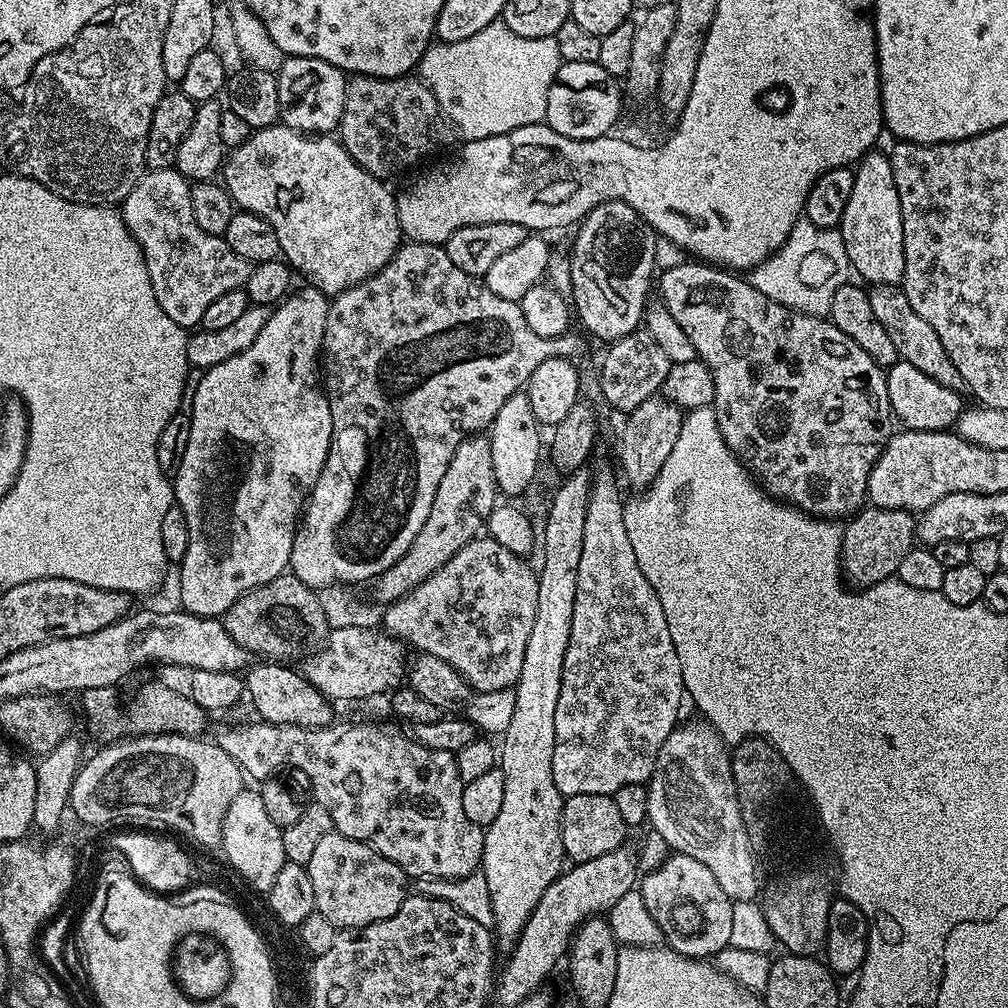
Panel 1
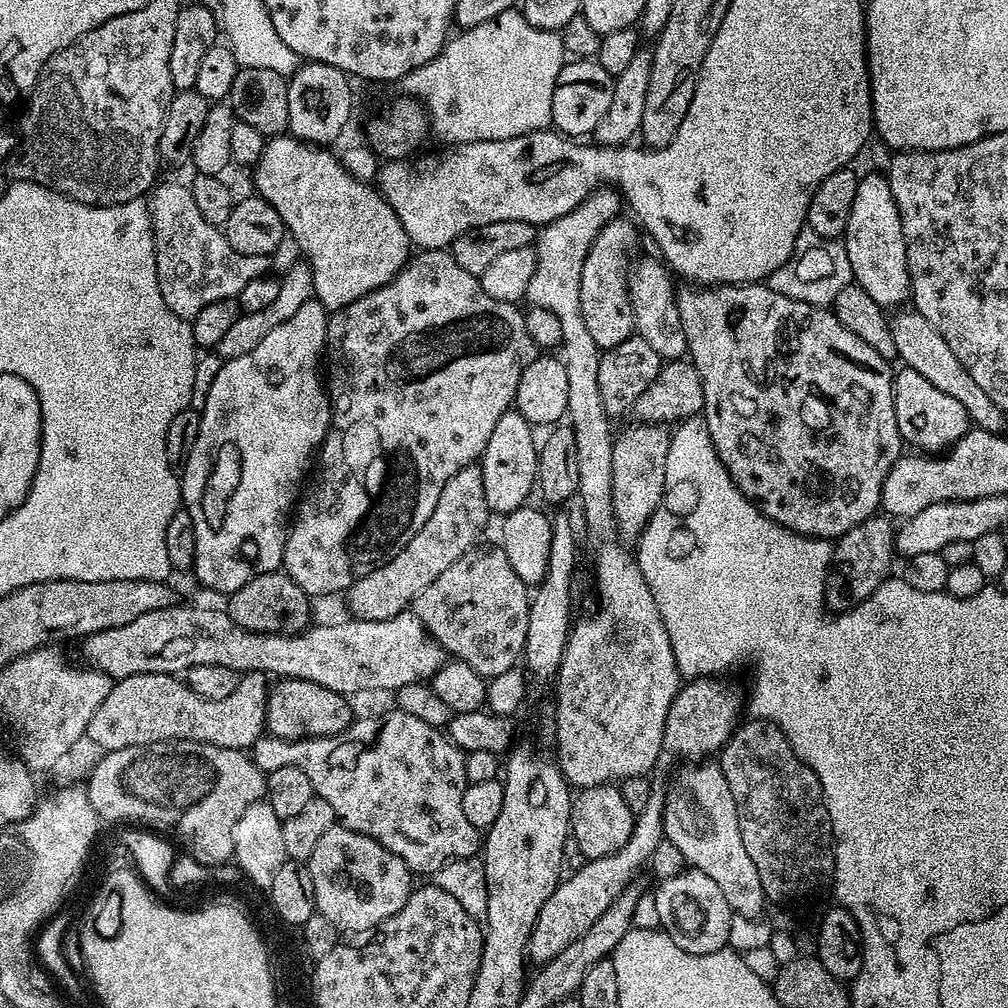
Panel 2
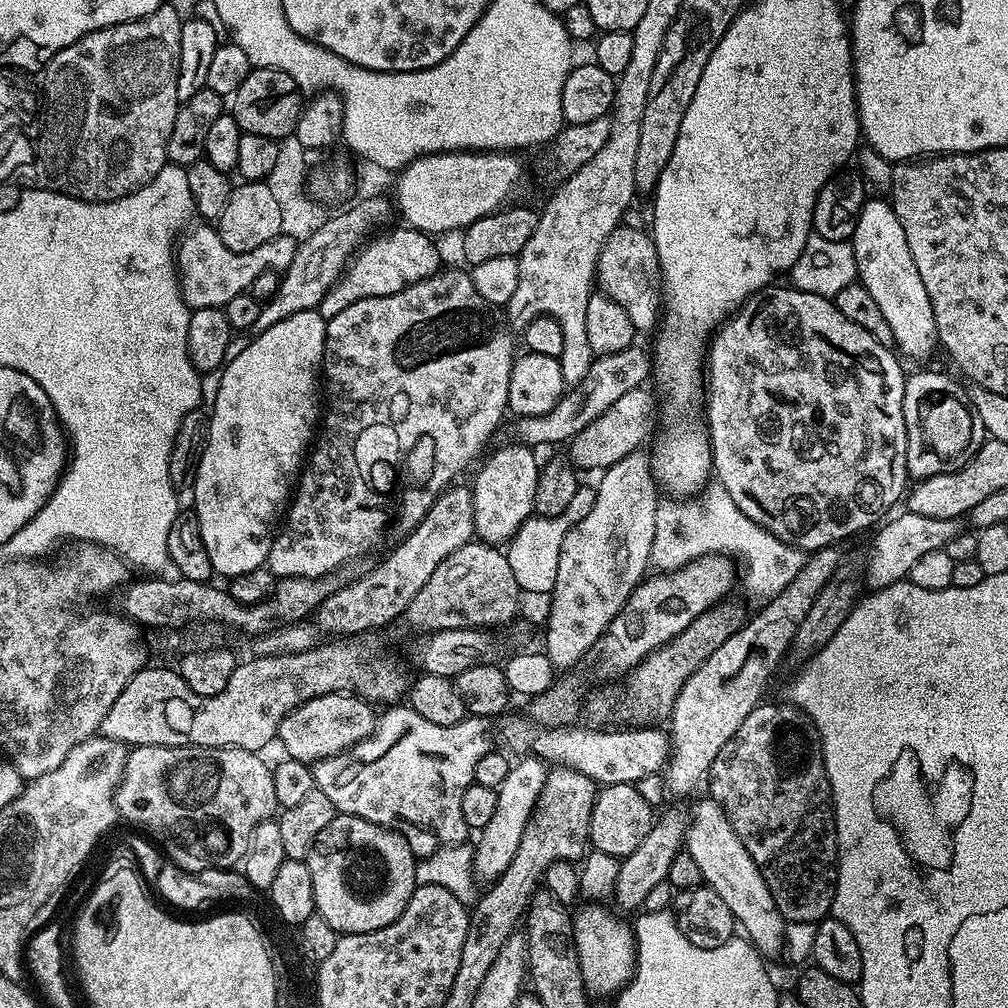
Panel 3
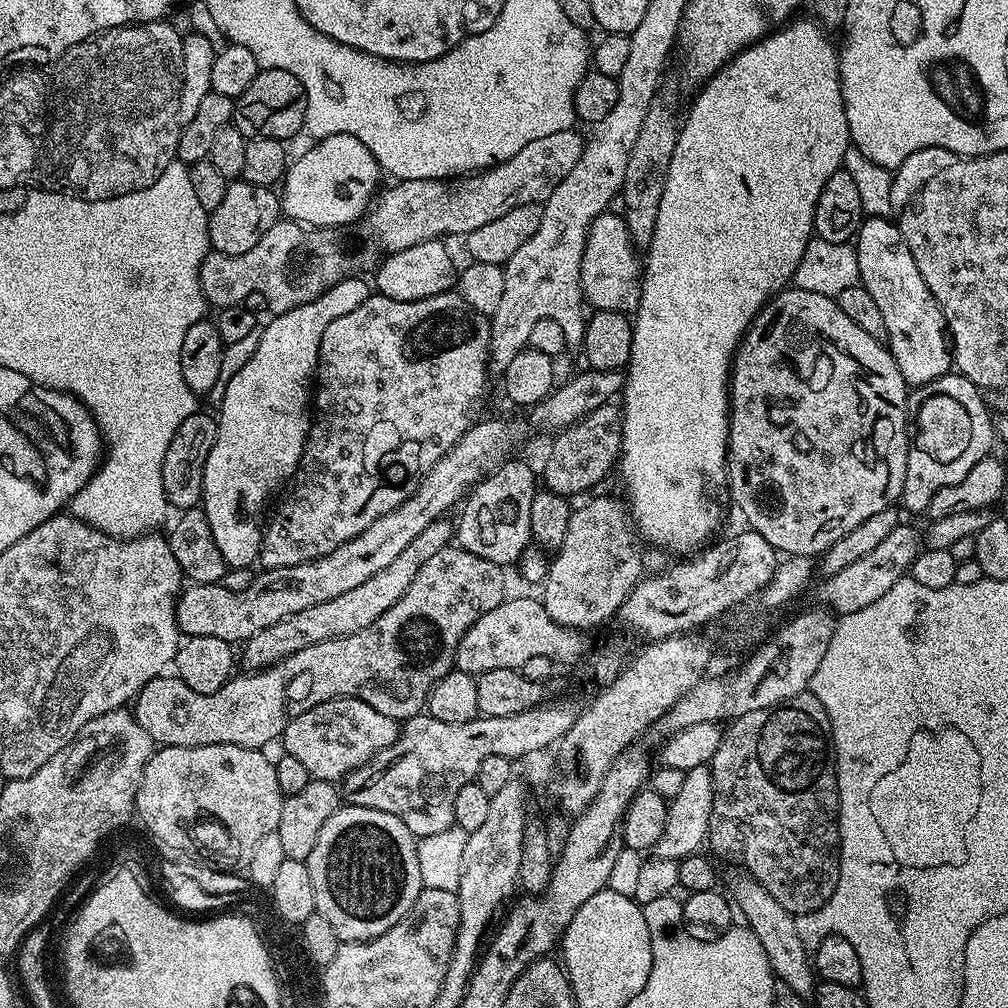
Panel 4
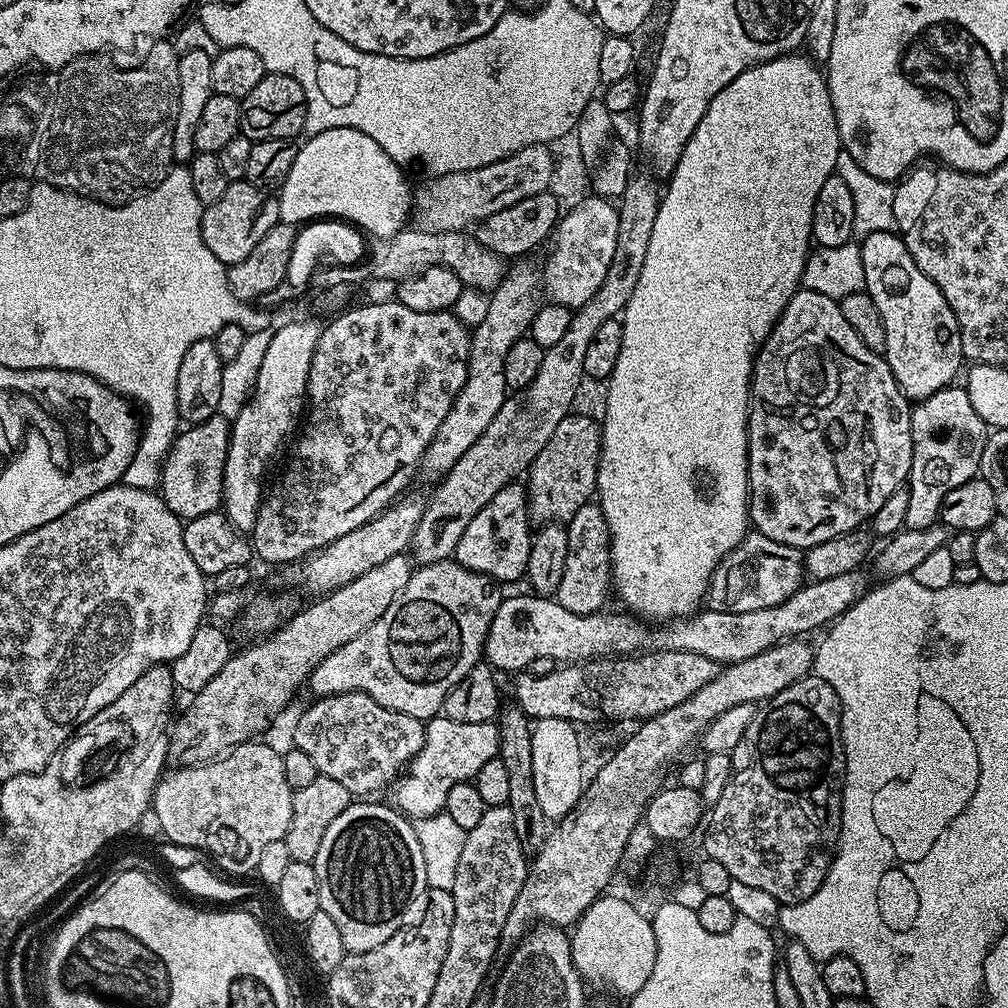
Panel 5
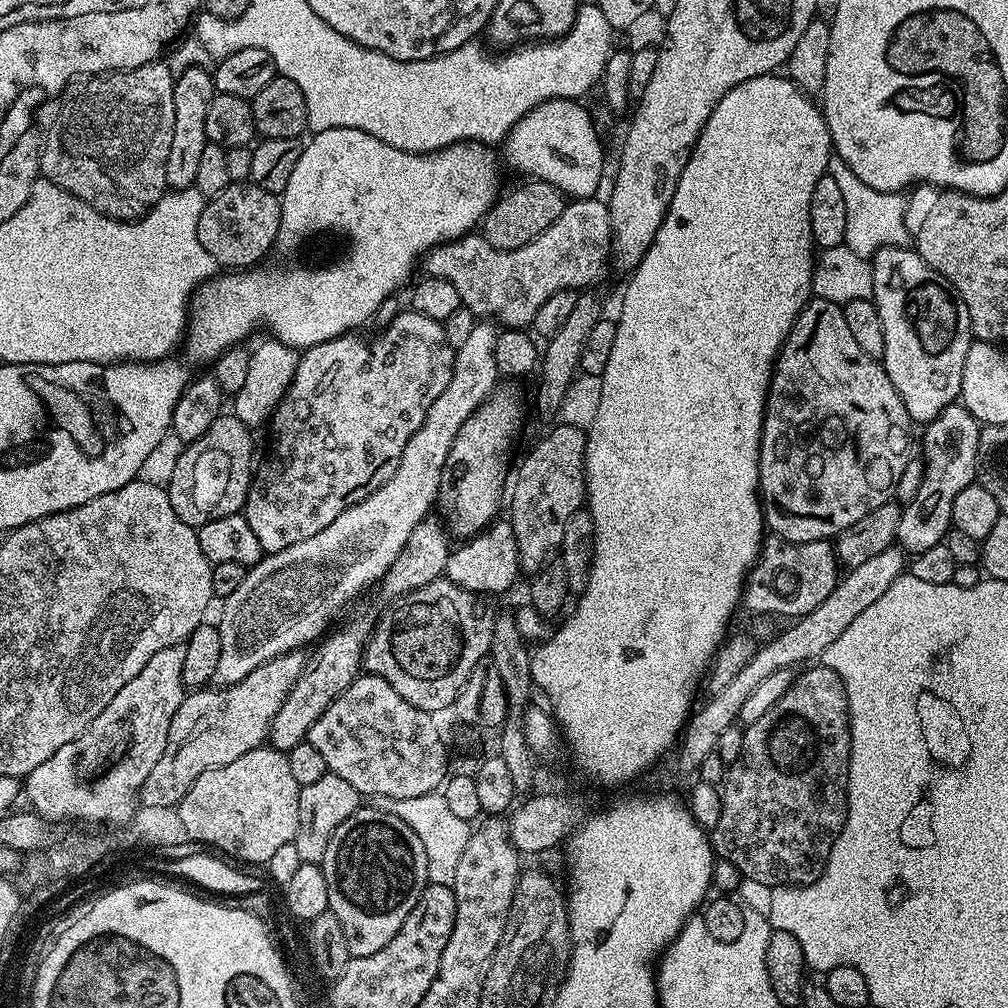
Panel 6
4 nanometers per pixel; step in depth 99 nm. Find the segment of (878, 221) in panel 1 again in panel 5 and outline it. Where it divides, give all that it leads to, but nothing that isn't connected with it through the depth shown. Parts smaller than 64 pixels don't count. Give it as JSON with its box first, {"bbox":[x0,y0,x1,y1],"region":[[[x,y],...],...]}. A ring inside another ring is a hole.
{"bbox":[859,231,964,401],"region":[[[895,231],[865,236],[859,241],[859,246],[865,289],[882,314],[882,326],[886,326],[886,350],[882,355],[909,401],[922,401],[930,394],[949,387],[960,372],[964,351],[960,345],[958,318],[954,318],[954,310],[950,310],[950,302],[946,302],[942,290],[938,290],[938,286],[934,286],[922,270],[918,270],[914,258],[910,258],[910,250],[906,250],[903,240]]]}

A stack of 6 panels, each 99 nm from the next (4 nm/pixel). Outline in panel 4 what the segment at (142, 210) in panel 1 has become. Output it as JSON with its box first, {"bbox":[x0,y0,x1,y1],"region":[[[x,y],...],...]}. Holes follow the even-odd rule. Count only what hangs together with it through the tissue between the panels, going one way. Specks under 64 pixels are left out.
{"bbox":[200,218,381,313],"region":[[[281,218],[262,234],[258,246],[246,250],[241,256],[227,256],[221,252],[209,251],[208,257],[200,264],[200,285],[204,299],[213,309],[229,308],[248,302],[251,296],[261,292],[276,307],[277,313],[289,312],[318,298],[330,286],[351,276],[375,273],[381,259],[379,252],[360,252],[351,256],[348,252],[316,252],[309,258],[300,247],[304,244],[305,229],[295,220]],[[292,264],[296,277],[292,277]]]}

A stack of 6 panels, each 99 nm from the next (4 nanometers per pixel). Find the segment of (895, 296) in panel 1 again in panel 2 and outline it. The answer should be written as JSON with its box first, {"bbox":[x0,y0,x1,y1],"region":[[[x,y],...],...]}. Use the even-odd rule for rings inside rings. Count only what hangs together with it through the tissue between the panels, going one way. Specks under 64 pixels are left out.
{"bbox":[888,310,1002,433],"region":[[[914,310],[907,311],[900,312],[897,316],[893,315],[888,322],[890,334],[894,334],[894,346],[898,346],[899,363],[905,368],[913,368],[918,374],[922,374],[922,378],[926,378],[926,382],[938,386],[938,390],[942,390],[942,394],[950,394],[950,398],[962,402],[969,421],[975,427],[987,432],[999,433],[1001,431],[1000,419],[1002,419],[1000,408],[994,406],[994,402],[990,402],[986,390],[982,390],[982,386],[978,386],[978,382],[974,382],[974,378],[970,378],[966,366],[962,366],[962,362],[958,362],[954,350],[950,350],[950,346],[946,346],[946,338],[942,338],[942,334],[938,334],[938,330],[934,330],[934,326],[930,326],[930,322],[926,322],[926,318],[922,318],[922,314],[918,314]]]}

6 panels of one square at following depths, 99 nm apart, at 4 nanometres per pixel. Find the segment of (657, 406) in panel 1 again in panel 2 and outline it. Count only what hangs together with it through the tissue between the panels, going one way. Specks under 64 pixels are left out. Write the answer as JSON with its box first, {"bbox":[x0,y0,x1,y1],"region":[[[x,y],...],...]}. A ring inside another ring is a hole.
{"bbox":[612,422,672,537],"region":[[[647,422],[633,423],[633,428],[628,428],[624,433],[615,437],[612,446],[612,501],[614,502],[614,514],[616,526],[621,537],[639,537],[648,525],[648,519],[656,513],[656,508],[664,499],[664,487],[666,486],[666,454],[670,450],[672,441],[669,429],[662,424],[649,424]]]}

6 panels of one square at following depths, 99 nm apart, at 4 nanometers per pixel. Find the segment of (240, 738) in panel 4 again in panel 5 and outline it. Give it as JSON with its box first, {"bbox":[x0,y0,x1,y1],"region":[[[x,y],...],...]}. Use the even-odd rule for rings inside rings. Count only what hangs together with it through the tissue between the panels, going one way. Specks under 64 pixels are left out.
{"bbox":[306,559,502,722],"region":[[[455,559],[419,565],[410,582],[406,582],[402,594],[386,606],[386,614],[370,622],[358,638],[350,638],[346,646],[335,648],[327,658],[318,662],[308,675],[306,688],[316,698],[339,692],[361,692],[374,698],[378,706],[386,706],[386,710],[398,710],[398,714],[410,714],[410,718],[425,722],[441,715],[444,699],[452,687],[462,682],[475,664],[481,663],[490,622],[494,622],[494,614],[498,614],[502,599],[500,588],[497,581],[474,570],[466,570],[466,566],[457,564]]]}

